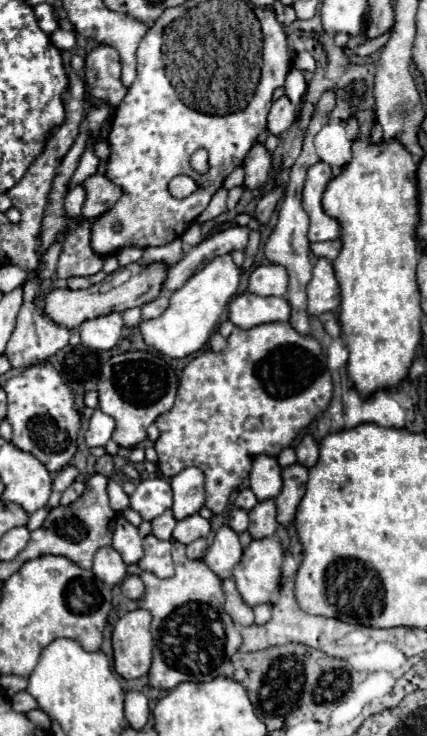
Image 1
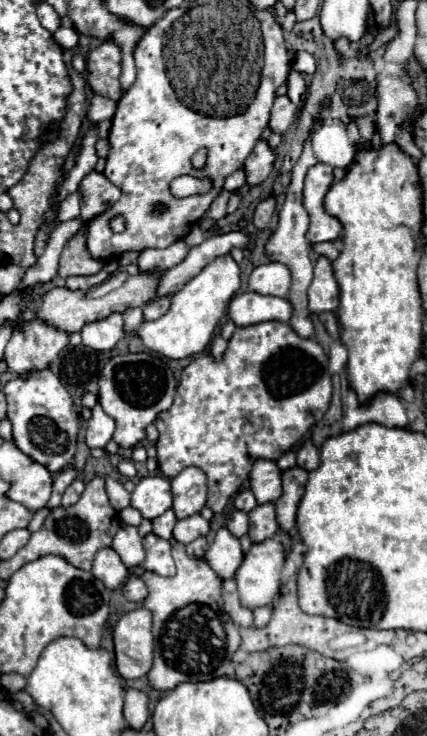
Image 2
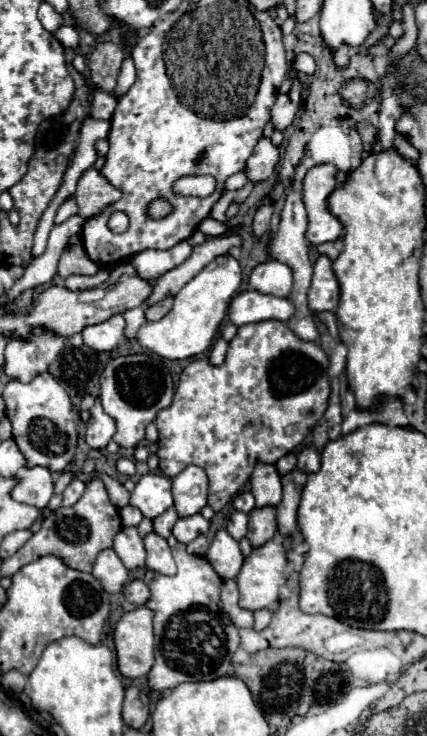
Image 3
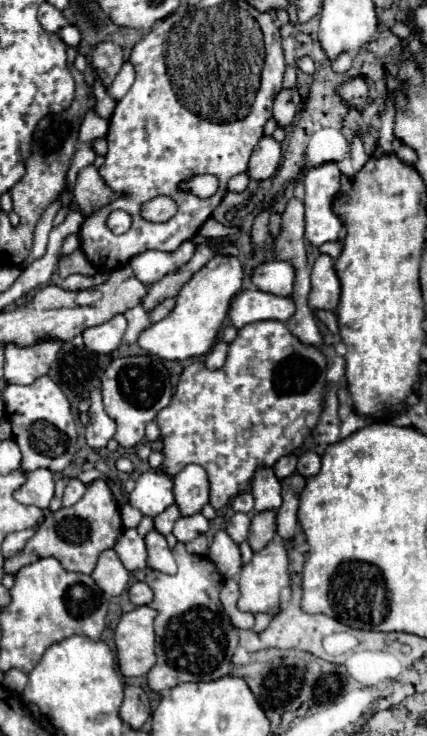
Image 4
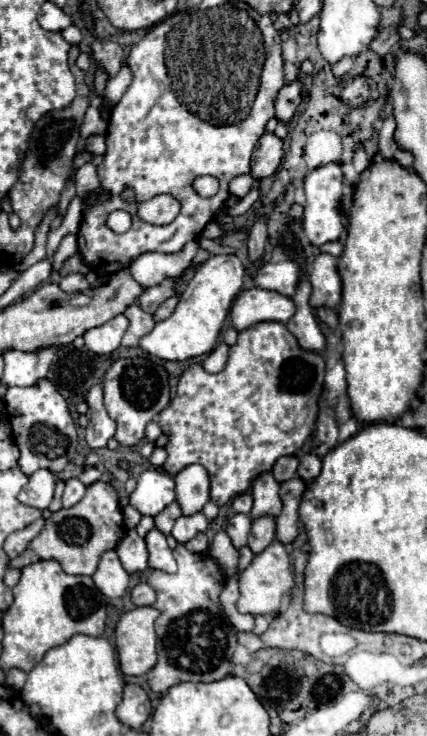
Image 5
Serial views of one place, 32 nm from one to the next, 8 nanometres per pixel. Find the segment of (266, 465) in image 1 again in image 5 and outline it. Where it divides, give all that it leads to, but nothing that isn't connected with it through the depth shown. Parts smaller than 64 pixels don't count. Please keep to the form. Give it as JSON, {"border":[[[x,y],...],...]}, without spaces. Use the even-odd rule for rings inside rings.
{"border":[[[270,472],[260,474],[254,484],[252,484],[252,498],[254,498],[254,506],[250,512],[250,520],[256,520],[260,516],[278,516],[282,502],[278,496],[280,484],[274,480],[274,476]]]}

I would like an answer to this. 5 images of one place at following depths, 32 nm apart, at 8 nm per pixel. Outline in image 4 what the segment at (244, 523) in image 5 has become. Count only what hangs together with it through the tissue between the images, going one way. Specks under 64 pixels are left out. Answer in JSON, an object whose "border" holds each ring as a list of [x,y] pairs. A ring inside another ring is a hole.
{"border":[[[236,512],[236,514],[230,518],[230,522],[228,522],[228,526],[226,526],[226,532],[230,534],[230,538],[232,538],[236,544],[242,544],[242,542],[246,540],[246,536],[248,536],[248,528],[250,528],[250,516],[246,516],[246,514],[242,514],[242,512]]]}

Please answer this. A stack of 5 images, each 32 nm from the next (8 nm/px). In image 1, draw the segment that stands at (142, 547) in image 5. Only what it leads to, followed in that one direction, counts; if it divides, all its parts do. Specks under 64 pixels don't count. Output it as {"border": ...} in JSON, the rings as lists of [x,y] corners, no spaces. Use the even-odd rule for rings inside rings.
{"border":[[[118,514],[118,520],[116,520],[116,532],[114,532],[112,548],[116,552],[120,552],[120,556],[126,564],[138,564],[144,556],[142,538],[138,534],[138,528],[132,526],[130,522],[126,522],[122,514]]]}

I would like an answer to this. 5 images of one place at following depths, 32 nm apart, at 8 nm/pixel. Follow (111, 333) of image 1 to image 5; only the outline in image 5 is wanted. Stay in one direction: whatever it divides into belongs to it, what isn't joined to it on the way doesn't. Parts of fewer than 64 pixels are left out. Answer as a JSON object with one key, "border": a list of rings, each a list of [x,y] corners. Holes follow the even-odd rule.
{"border":[[[118,314],[106,324],[86,332],[86,348],[98,356],[112,354],[120,346],[126,328],[128,328],[128,318],[124,314]]]}

